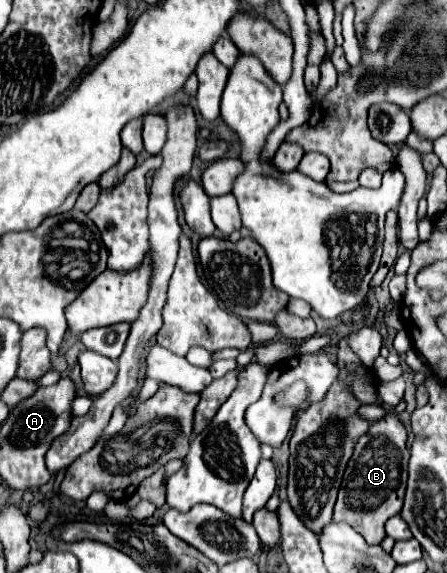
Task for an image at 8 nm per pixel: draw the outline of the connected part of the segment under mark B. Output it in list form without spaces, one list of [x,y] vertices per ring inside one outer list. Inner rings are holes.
[[[385,415],[375,421],[369,431],[355,445],[355,453],[347,463],[339,497],[335,503],[335,521],[345,521],[355,527],[367,543],[381,543],[385,539],[385,523],[403,507],[407,487],[407,429],[395,415]]]

